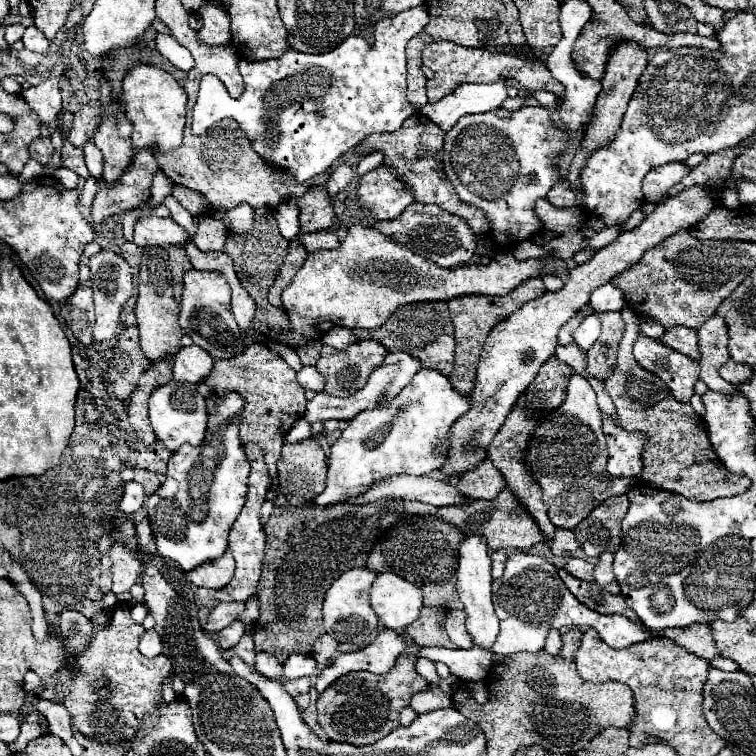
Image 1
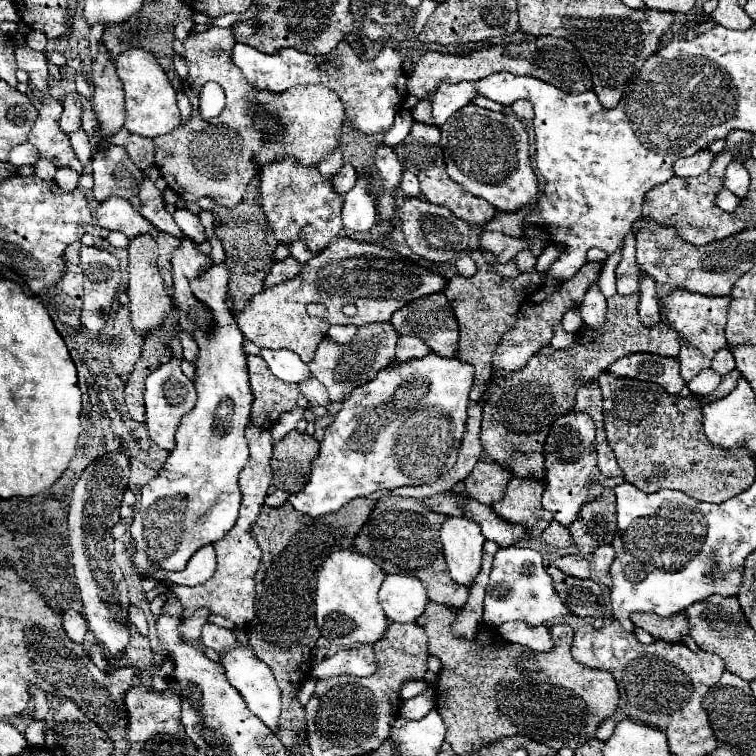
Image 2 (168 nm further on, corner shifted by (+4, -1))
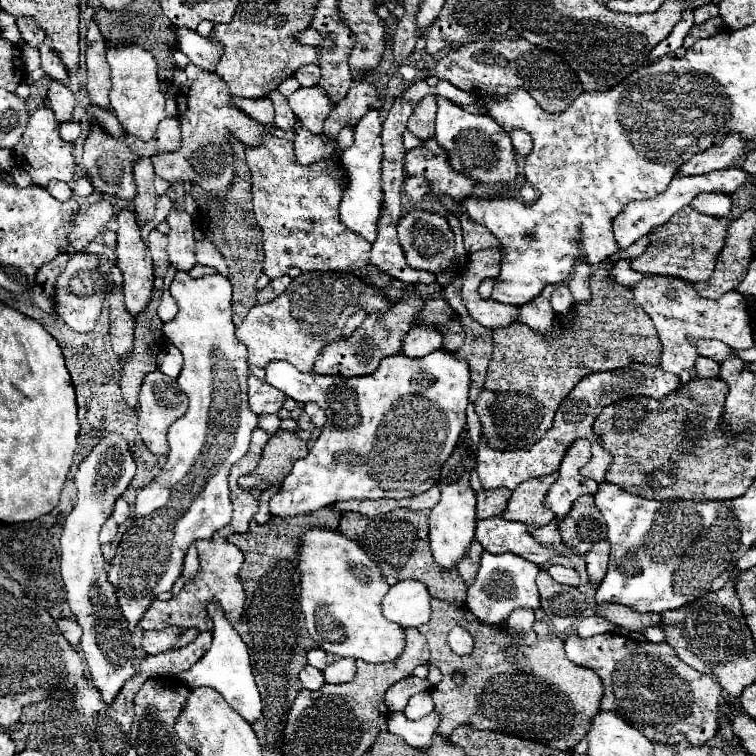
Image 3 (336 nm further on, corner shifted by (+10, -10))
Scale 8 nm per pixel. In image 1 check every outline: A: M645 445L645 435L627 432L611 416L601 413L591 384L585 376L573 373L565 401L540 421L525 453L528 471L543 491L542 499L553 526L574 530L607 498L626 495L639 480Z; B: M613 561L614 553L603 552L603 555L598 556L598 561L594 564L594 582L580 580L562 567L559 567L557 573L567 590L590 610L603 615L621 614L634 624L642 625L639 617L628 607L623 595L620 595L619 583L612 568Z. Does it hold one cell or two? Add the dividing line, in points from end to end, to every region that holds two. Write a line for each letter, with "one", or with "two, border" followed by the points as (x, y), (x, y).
A: two, border (602, 413), (601, 428), (607, 449), (607, 470), (615, 476), (625, 476), (637, 480)
B: two, border (594, 582), (609, 593), (619, 595)

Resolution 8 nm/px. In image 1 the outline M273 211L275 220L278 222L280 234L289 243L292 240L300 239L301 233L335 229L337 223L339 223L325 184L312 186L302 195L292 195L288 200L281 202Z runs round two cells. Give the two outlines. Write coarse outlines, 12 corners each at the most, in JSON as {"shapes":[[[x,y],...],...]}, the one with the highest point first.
{"shapes":[[[325,184],[291,199],[301,233],[339,223]],[[288,198],[273,211],[280,234],[300,239],[299,209]]]}

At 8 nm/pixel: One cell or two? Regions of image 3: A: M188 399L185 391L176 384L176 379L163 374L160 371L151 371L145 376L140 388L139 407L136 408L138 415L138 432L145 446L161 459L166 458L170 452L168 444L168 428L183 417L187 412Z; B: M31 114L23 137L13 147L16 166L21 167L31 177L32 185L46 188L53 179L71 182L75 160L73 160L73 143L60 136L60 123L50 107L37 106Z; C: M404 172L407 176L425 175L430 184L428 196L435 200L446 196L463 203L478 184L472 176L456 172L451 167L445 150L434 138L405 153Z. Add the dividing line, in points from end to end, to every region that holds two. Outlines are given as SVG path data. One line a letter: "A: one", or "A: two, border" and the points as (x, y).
A: one
B: one
C: one

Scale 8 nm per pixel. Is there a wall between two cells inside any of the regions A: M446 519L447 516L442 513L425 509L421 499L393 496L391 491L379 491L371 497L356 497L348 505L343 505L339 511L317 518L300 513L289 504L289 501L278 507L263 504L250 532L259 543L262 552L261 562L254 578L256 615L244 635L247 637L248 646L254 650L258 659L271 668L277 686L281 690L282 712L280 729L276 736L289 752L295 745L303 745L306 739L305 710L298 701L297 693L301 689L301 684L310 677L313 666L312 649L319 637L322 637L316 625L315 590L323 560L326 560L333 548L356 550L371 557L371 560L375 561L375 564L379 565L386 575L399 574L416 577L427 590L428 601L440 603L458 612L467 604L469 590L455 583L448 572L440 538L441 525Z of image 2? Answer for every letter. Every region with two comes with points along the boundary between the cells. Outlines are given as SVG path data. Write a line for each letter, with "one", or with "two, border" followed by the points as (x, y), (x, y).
A: two, border (391, 494), (383, 495), (378, 500), (354, 540), (354, 549)

